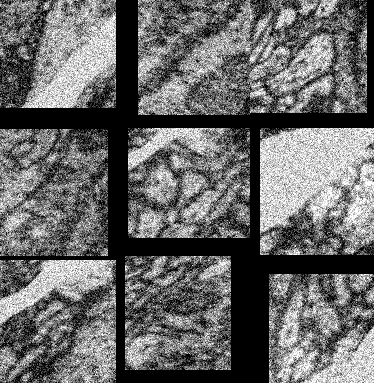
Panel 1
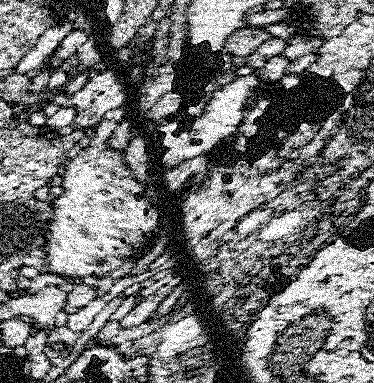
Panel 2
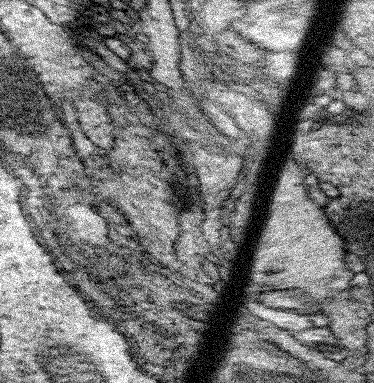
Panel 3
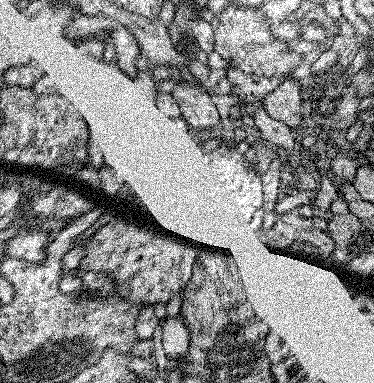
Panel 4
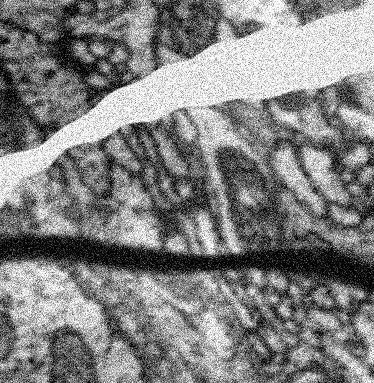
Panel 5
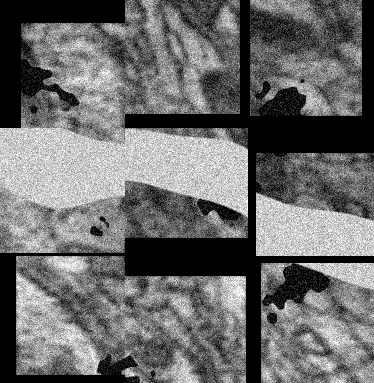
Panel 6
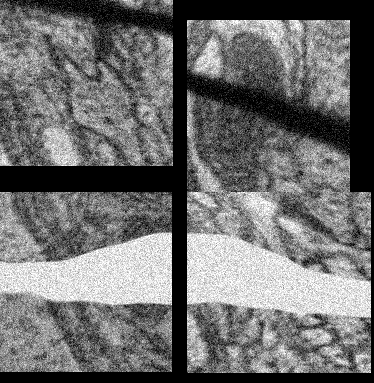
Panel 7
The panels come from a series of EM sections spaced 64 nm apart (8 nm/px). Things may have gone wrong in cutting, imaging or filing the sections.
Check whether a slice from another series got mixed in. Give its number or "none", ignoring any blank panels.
4

